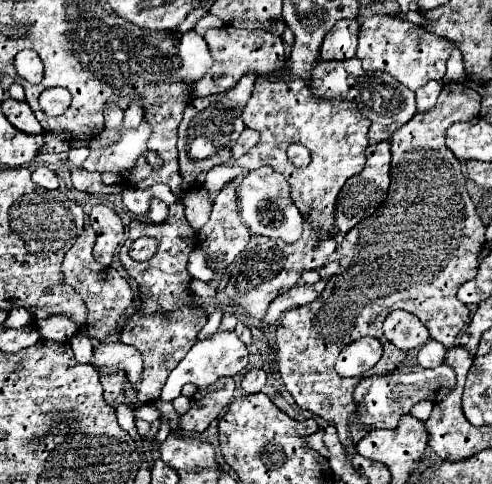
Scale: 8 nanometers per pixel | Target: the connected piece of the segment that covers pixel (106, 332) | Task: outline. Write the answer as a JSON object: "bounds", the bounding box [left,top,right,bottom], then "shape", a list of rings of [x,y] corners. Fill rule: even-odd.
{"bounds":[62,226,134,340],"shape":[[[84,226],[82,234],[78,236],[76,244],[68,250],[64,262],[62,262],[62,272],[66,276],[66,284],[70,284],[84,300],[88,318],[86,318],[86,332],[94,340],[106,340],[110,334],[116,332],[118,322],[124,322],[128,314],[134,310],[134,298],[128,282],[110,266],[102,266],[94,260],[92,256],[92,246],[94,246],[96,232],[92,226]]]}

